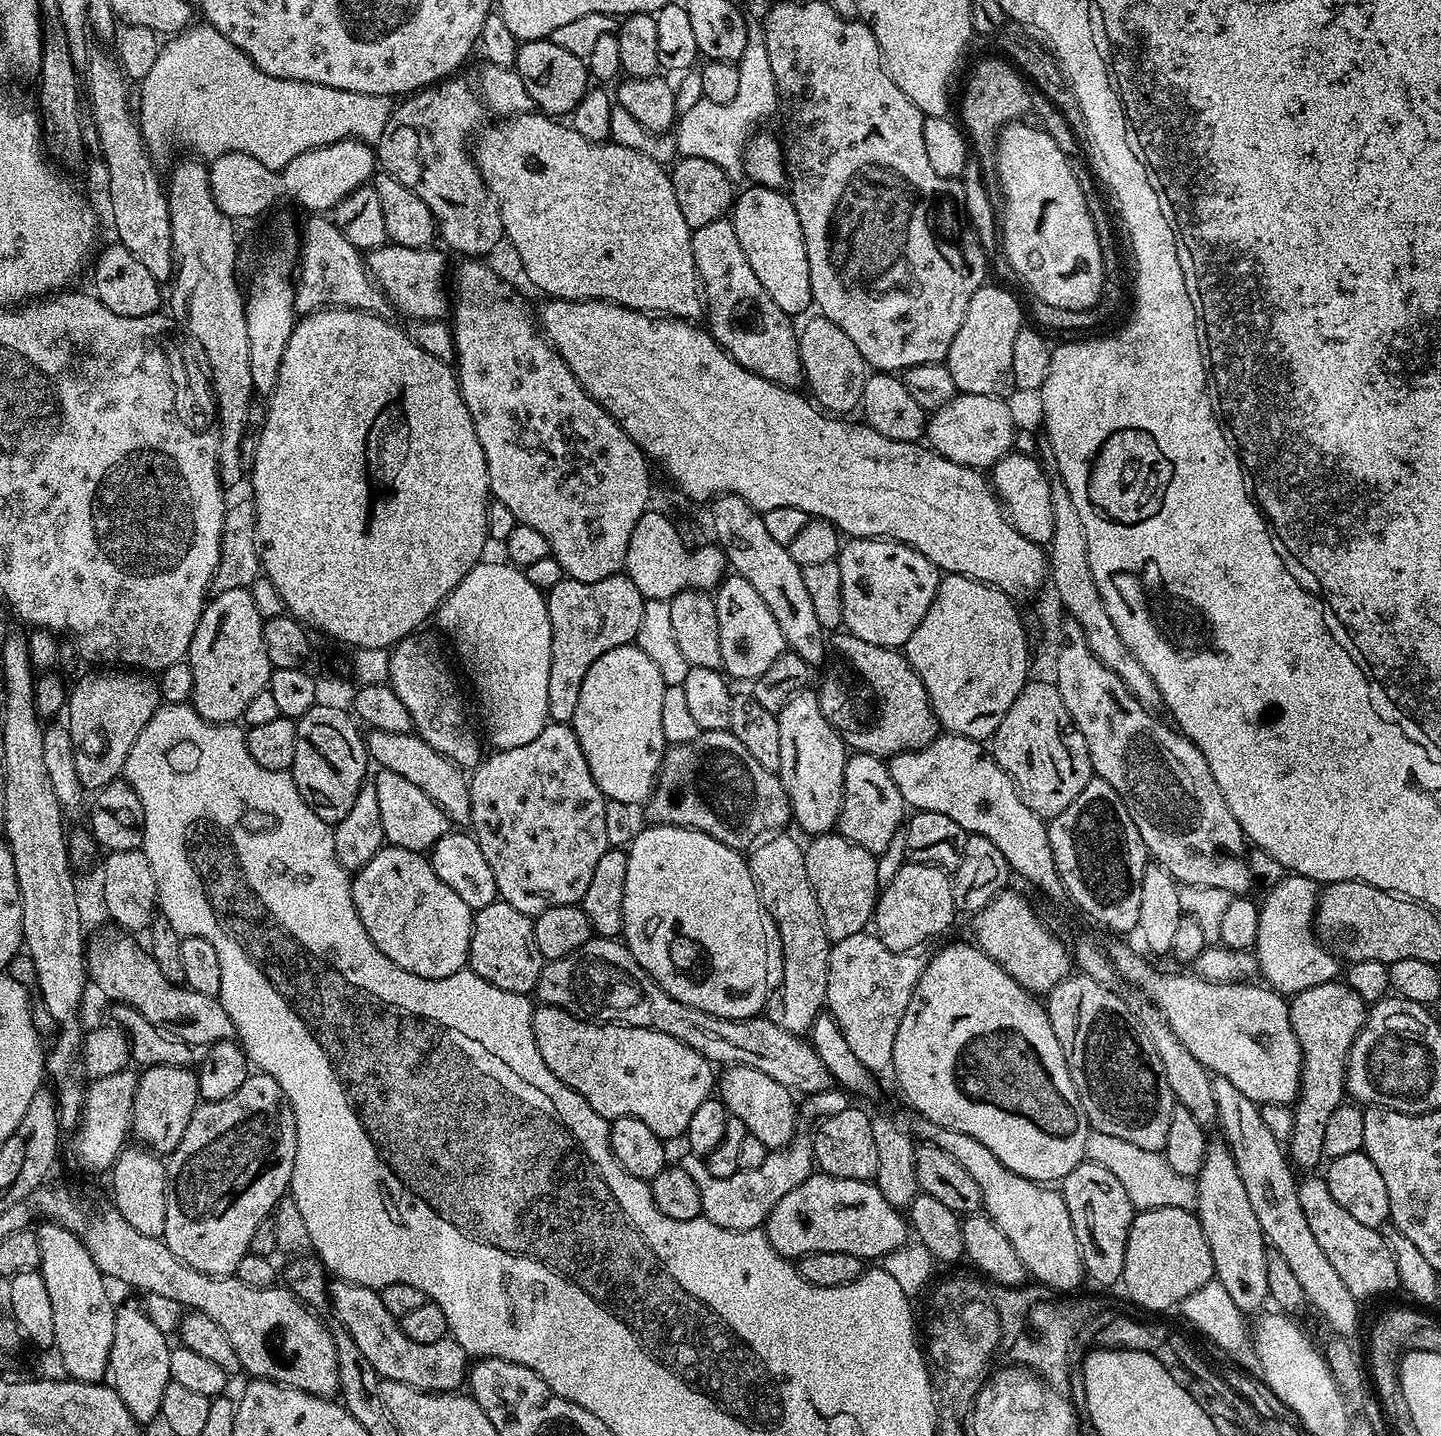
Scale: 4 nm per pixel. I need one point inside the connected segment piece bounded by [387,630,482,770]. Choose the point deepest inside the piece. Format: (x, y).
(419, 676)

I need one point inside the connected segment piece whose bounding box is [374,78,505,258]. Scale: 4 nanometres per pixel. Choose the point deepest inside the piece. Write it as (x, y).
(425, 145)

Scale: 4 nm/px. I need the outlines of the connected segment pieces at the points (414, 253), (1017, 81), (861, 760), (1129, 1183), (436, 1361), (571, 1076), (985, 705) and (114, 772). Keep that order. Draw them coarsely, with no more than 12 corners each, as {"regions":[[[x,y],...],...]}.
{"regions":[[[389,242],[366,267],[412,322],[441,319],[448,264],[432,246]],[[1007,59],[977,62],[959,123],[975,155],[991,157],[1000,131],[1032,104]],[[853,751],[839,835],[879,854],[906,805],[887,763]],[[1089,1131],[1087,1163],[1110,1170],[1136,1212],[1196,1211],[1193,1177],[1163,1152]],[[336,1278],[330,1308],[377,1376],[419,1392],[465,1387],[456,1340],[406,1338],[375,1288]],[[532,1013],[542,1062],[611,1122],[683,1137],[714,1065],[653,1028]],[[945,575],[905,642],[941,729],[987,741],[1028,683],[1013,597]],[[88,670],[66,705],[85,789],[124,771],[160,685],[140,670]]]}

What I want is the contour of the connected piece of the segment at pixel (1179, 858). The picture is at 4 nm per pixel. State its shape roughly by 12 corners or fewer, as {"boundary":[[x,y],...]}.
{"boundary":[[1063,621],[1054,683],[1092,771],[1181,885],[1247,893],[1204,755]]}

